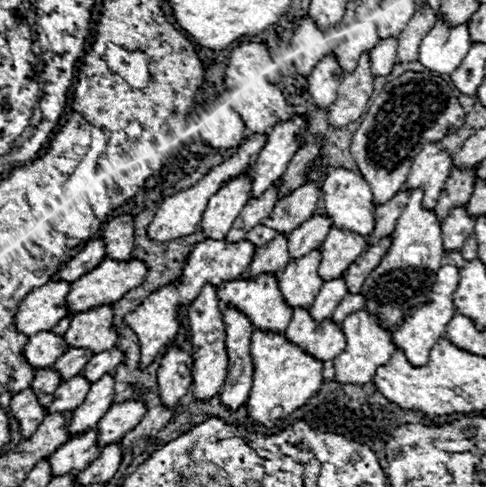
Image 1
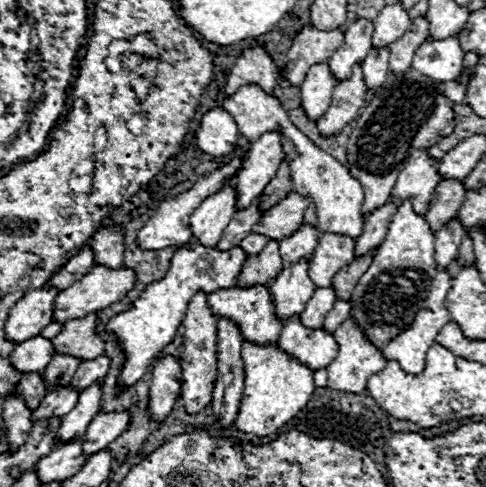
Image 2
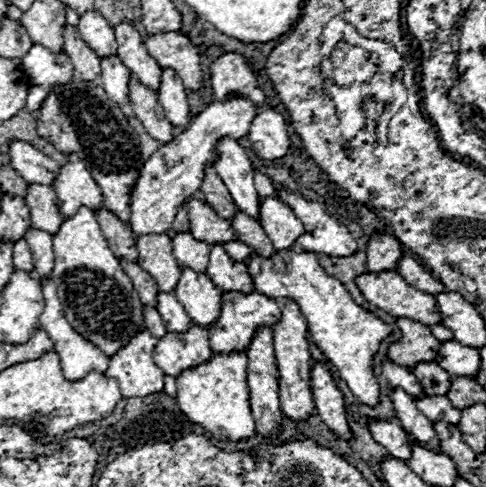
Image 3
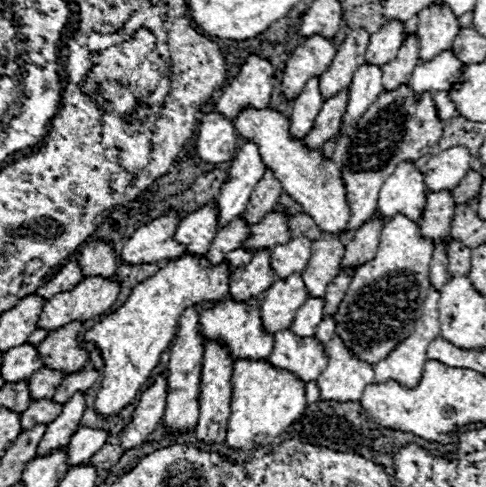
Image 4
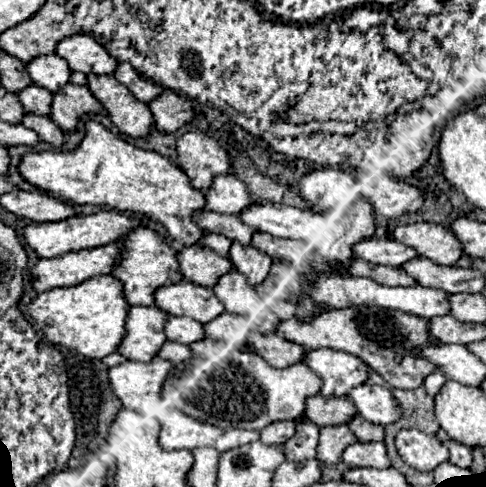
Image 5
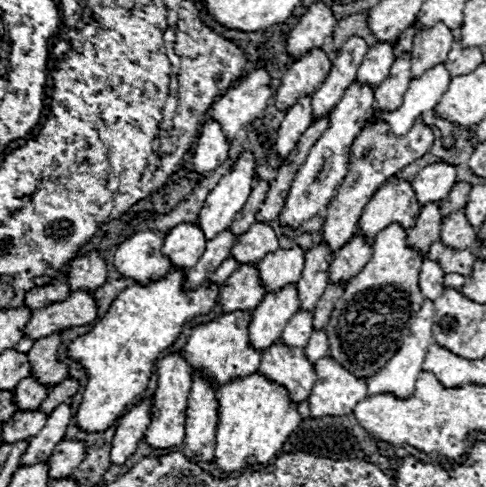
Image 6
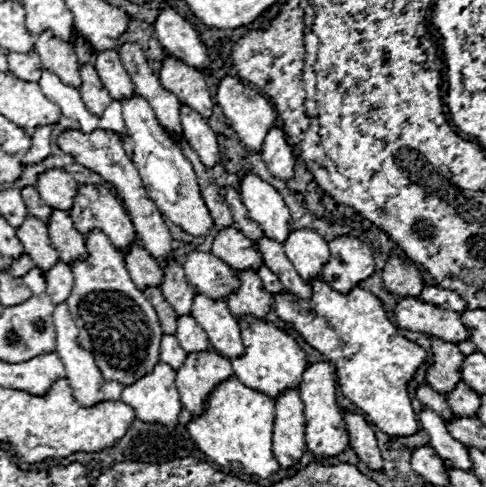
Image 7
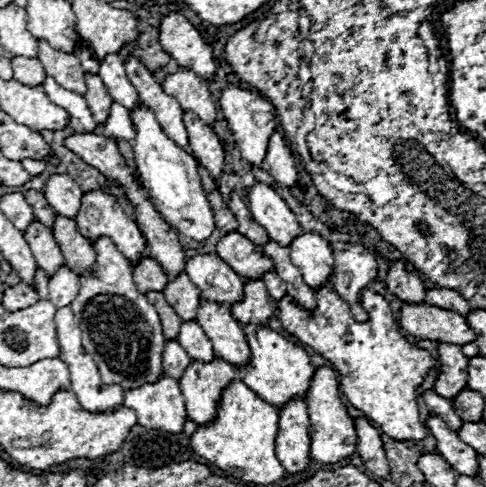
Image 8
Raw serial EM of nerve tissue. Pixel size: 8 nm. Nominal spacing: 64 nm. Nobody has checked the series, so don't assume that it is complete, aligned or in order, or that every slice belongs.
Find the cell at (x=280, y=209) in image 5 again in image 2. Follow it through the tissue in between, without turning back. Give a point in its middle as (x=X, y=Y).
(x=266, y=154)

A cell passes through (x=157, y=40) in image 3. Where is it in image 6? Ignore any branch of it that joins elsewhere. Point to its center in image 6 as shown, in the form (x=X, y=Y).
(x=307, y=74)

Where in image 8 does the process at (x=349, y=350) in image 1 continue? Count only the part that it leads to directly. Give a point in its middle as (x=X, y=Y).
(x=159, y=405)

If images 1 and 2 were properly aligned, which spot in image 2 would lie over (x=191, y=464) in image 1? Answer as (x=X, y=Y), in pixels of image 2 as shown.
(x=187, y=466)

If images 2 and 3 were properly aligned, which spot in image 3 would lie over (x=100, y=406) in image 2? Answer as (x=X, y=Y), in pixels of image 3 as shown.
(x=385, y=406)

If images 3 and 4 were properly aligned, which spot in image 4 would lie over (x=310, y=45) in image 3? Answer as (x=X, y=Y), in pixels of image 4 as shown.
(x=175, y=45)

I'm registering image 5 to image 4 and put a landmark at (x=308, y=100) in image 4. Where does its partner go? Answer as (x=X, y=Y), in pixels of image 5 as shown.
(x=404, y=254)

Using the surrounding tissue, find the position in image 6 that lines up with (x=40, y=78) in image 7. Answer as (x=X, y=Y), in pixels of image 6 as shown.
(x=445, y=78)

